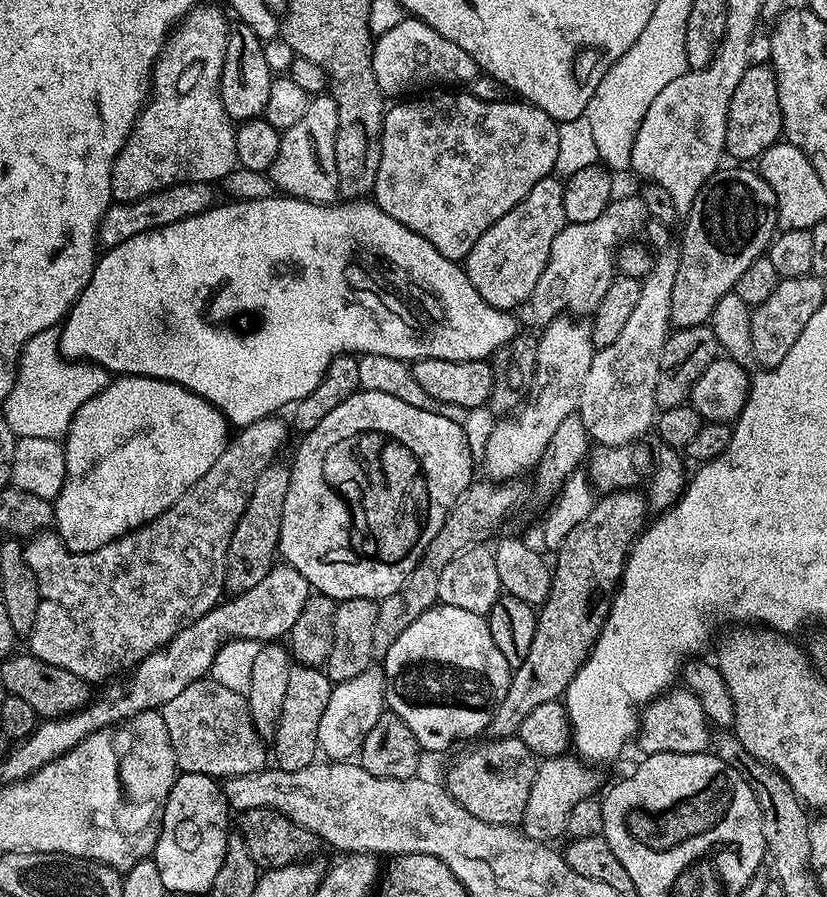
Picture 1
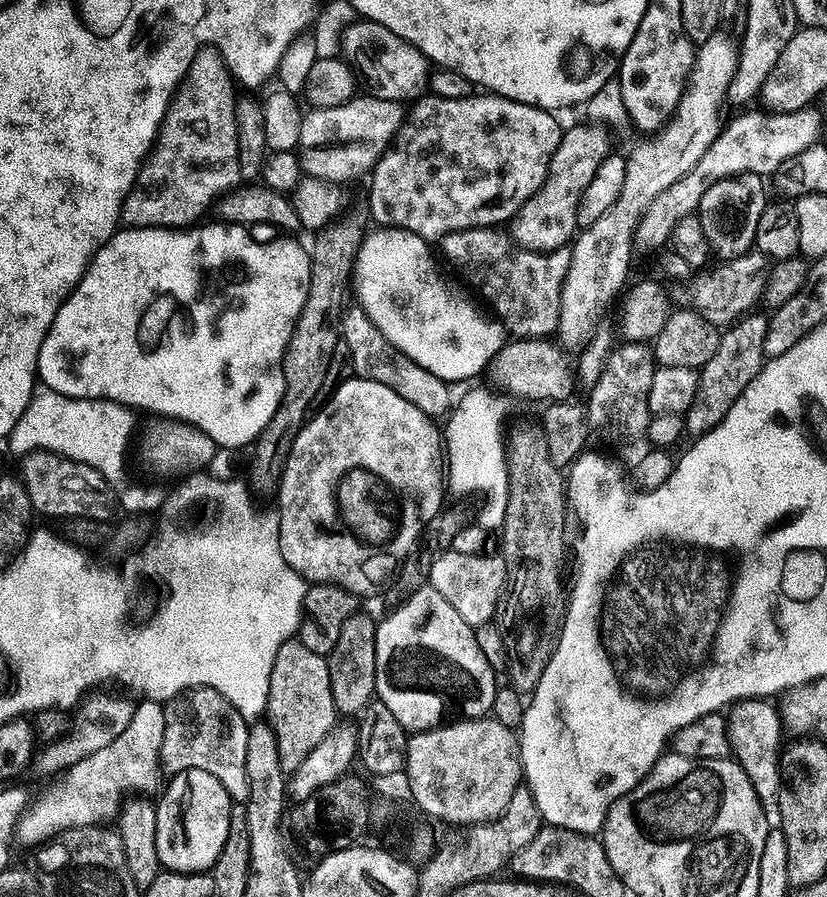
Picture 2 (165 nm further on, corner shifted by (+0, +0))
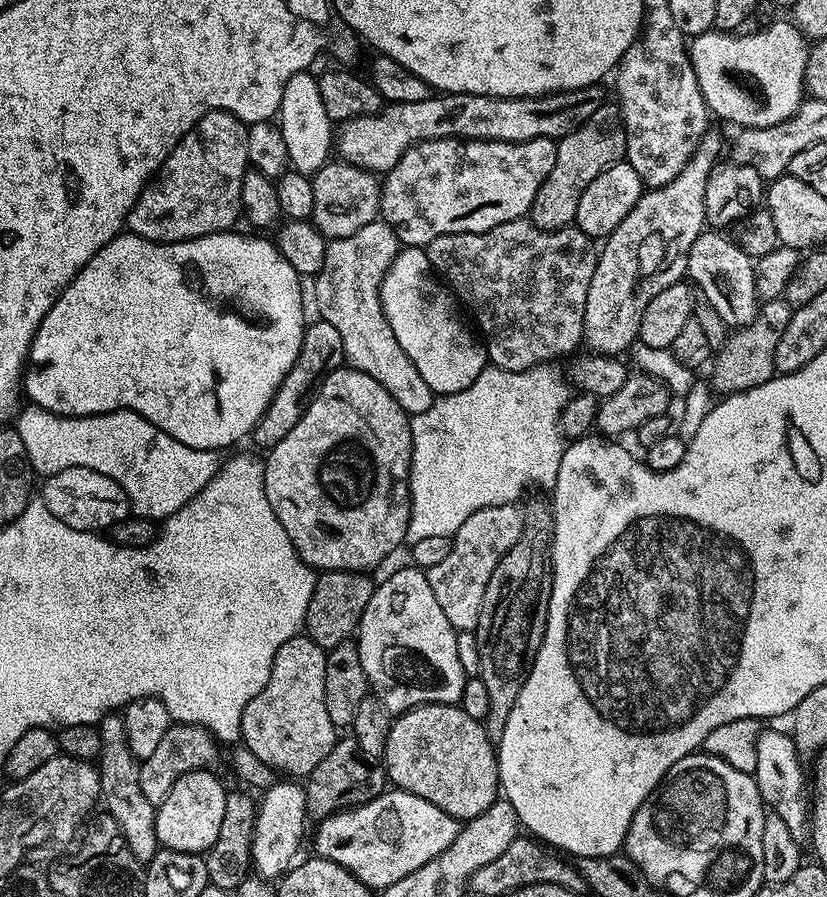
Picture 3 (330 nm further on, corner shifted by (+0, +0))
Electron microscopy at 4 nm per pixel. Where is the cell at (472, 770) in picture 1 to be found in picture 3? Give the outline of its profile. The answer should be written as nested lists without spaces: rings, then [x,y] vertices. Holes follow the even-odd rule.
[[[423,704],[393,719],[382,763],[395,787],[418,794],[455,820],[467,822],[498,799],[496,754],[494,741],[481,721],[470,718],[455,704]]]

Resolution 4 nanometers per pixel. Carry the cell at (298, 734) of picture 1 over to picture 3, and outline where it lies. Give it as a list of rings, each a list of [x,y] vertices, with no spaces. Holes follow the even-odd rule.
[[[297,634],[274,652],[274,662],[270,670],[270,678],[266,686],[257,696],[252,696],[242,710],[242,726],[240,727],[240,740],[243,747],[249,748],[266,766],[270,766],[277,773],[288,778],[306,778],[330,754],[336,745],[338,729],[330,722],[330,714],[326,714],[326,649],[318,646],[307,634]]]

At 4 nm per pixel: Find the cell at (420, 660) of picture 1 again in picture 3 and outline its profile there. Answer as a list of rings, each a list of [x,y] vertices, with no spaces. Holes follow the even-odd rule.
[[[415,566],[407,567],[398,569],[384,585],[377,587],[358,629],[362,670],[366,670],[371,691],[393,714],[409,712],[423,704],[459,705],[468,681],[458,658],[456,629],[450,626],[450,618],[442,614],[442,606],[438,606],[438,598],[434,598],[434,590],[430,590],[427,575]]]

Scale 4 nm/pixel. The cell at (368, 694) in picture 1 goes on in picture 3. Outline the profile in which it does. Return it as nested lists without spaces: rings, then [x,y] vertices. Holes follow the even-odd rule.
[[[278,780],[261,795],[263,798],[260,798],[257,807],[255,834],[251,844],[252,868],[261,879],[276,880],[283,877],[297,859],[296,854],[304,836],[303,823],[308,820],[304,789],[297,781]]]

